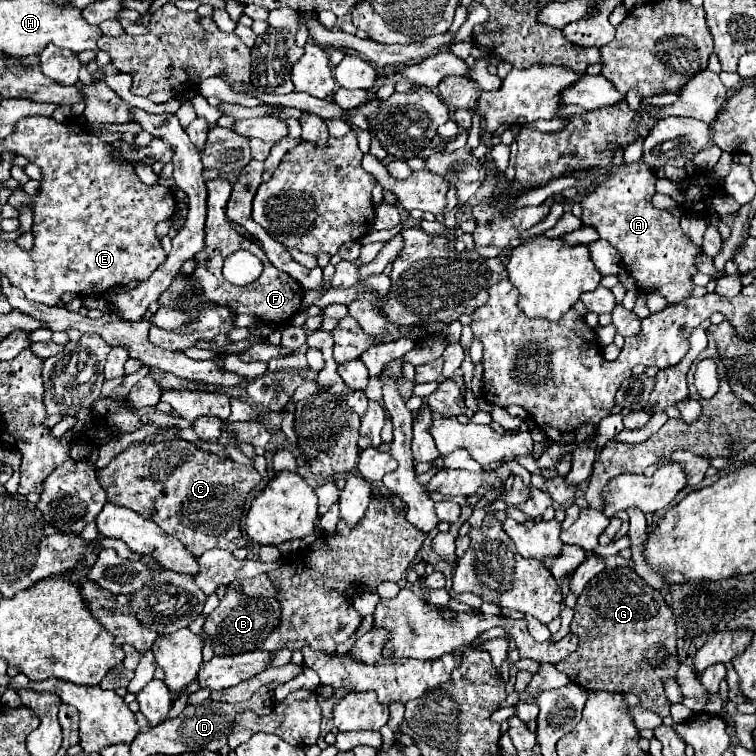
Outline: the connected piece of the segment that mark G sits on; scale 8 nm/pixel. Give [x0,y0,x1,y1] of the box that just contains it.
[556,567,678,717]

